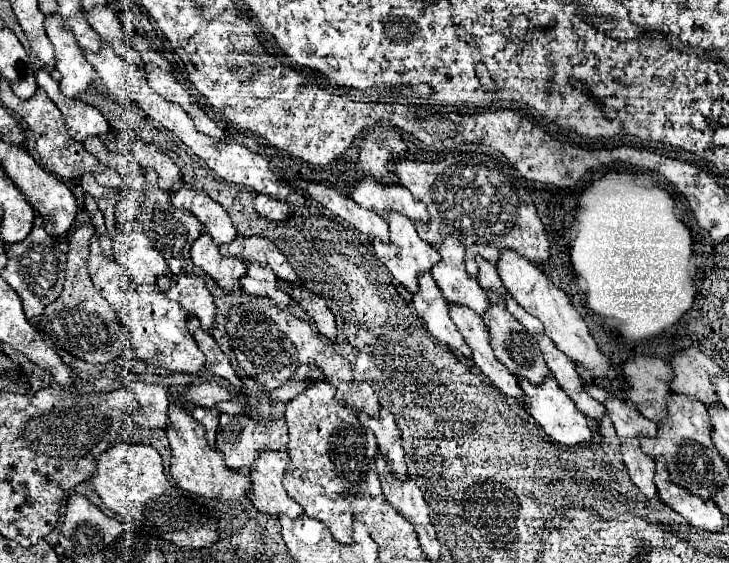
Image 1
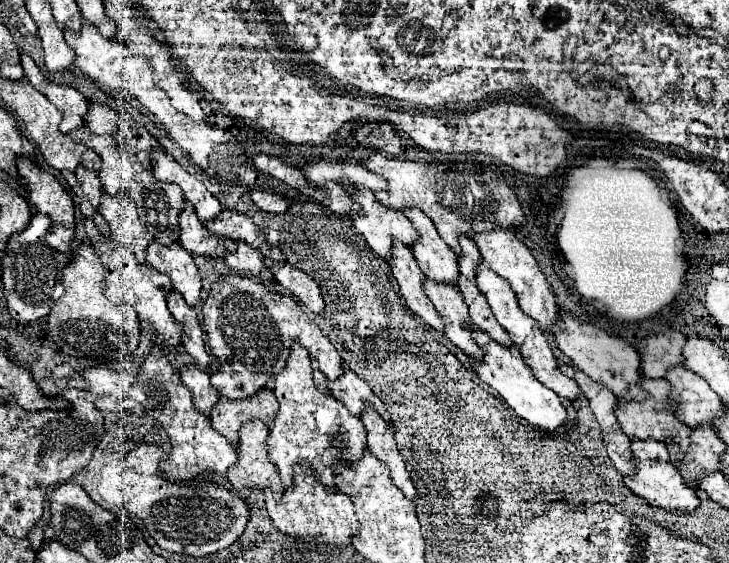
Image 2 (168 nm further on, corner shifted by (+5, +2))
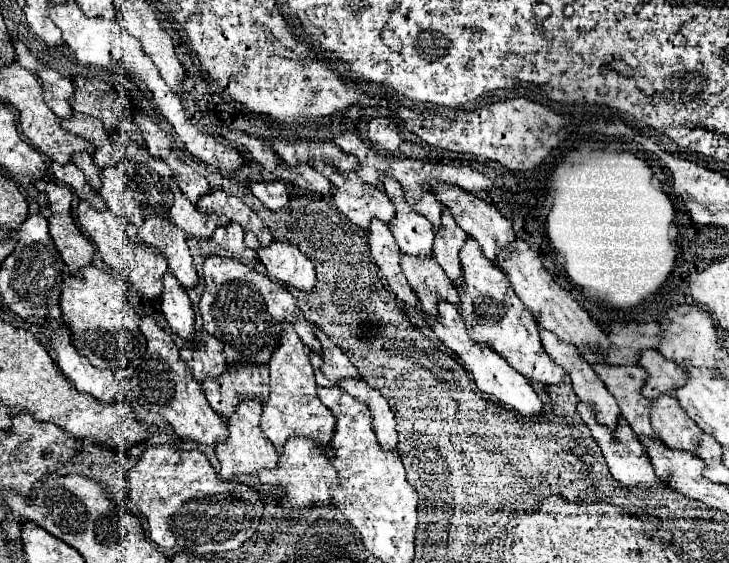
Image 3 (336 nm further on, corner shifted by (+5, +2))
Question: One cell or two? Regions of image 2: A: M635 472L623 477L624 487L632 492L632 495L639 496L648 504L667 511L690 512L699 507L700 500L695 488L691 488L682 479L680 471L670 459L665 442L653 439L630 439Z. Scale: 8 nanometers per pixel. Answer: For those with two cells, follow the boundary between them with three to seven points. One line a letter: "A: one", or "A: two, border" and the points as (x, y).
A: one

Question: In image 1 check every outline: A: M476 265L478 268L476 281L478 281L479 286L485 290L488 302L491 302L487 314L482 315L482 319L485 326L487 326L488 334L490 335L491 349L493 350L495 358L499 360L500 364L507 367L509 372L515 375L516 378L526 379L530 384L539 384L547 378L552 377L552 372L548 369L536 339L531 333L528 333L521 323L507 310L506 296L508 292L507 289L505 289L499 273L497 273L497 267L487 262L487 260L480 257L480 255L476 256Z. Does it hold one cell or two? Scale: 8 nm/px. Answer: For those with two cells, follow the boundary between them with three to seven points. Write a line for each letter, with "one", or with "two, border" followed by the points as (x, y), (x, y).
A: one

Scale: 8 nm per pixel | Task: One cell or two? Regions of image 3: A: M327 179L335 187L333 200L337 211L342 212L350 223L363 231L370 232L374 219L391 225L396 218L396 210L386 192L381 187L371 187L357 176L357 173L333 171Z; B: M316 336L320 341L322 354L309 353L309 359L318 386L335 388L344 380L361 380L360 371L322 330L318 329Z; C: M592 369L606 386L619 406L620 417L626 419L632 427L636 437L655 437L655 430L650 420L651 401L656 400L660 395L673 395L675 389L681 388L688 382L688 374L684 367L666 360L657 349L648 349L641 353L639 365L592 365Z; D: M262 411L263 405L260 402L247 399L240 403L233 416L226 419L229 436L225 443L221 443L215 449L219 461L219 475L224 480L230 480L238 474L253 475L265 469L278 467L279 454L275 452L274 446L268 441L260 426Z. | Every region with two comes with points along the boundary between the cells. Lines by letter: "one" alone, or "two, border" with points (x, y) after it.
A: one
B: one
C: two, border (639, 364), (647, 374), (647, 379), (640, 390), (650, 401)
D: one

